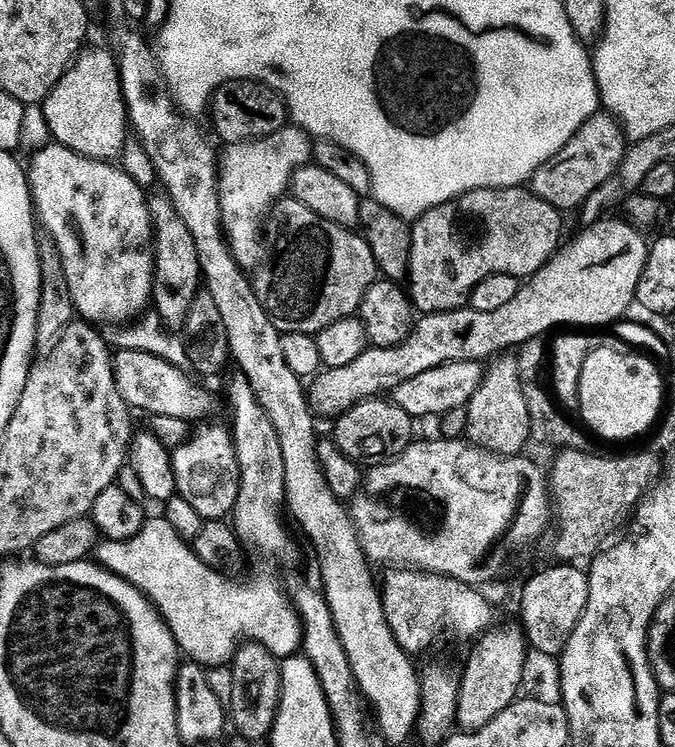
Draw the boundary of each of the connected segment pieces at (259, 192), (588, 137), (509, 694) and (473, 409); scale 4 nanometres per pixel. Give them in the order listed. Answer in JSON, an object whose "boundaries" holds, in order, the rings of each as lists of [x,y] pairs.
{"boundaries":[[[[298,126],[284,128],[253,141],[239,141],[227,145],[218,160],[218,188],[216,195],[223,231],[237,264],[245,271],[256,267],[264,256],[264,244],[258,218],[273,202],[287,195],[292,175],[311,161],[309,133]]],[[[611,114],[591,116],[566,142],[558,154],[551,156],[530,177],[530,190],[538,198],[550,202],[557,210],[576,208],[584,199],[595,197],[596,191],[610,177],[615,176],[626,151],[626,133],[620,122]]],[[[502,626],[489,629],[476,641],[466,670],[460,678],[459,706],[456,711],[457,725],[463,731],[476,731],[516,702],[526,672],[526,660],[530,646],[521,629]]],[[[500,358],[495,361],[496,364],[487,369],[486,375],[478,386],[473,398],[467,404],[468,410],[468,431],[471,443],[478,448],[486,451],[494,452],[497,456],[511,457],[521,455],[525,451],[523,449],[530,444],[532,434],[532,423],[530,422],[530,410],[526,410],[526,398],[522,394],[522,382],[520,381],[519,366],[515,359],[504,360],[508,358]]]]}

